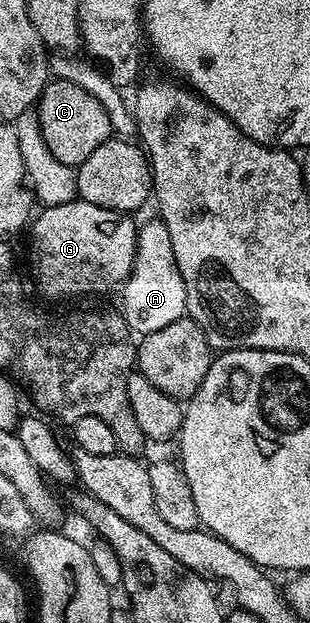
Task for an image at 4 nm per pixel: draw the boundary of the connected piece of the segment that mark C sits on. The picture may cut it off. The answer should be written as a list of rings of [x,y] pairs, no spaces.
[[[51,78],[47,82],[41,97],[38,98],[36,114],[40,134],[48,151],[56,157],[57,161],[62,161],[64,165],[75,169],[100,145],[104,145],[112,138],[109,117],[104,106],[86,89],[80,88],[67,79]]]

